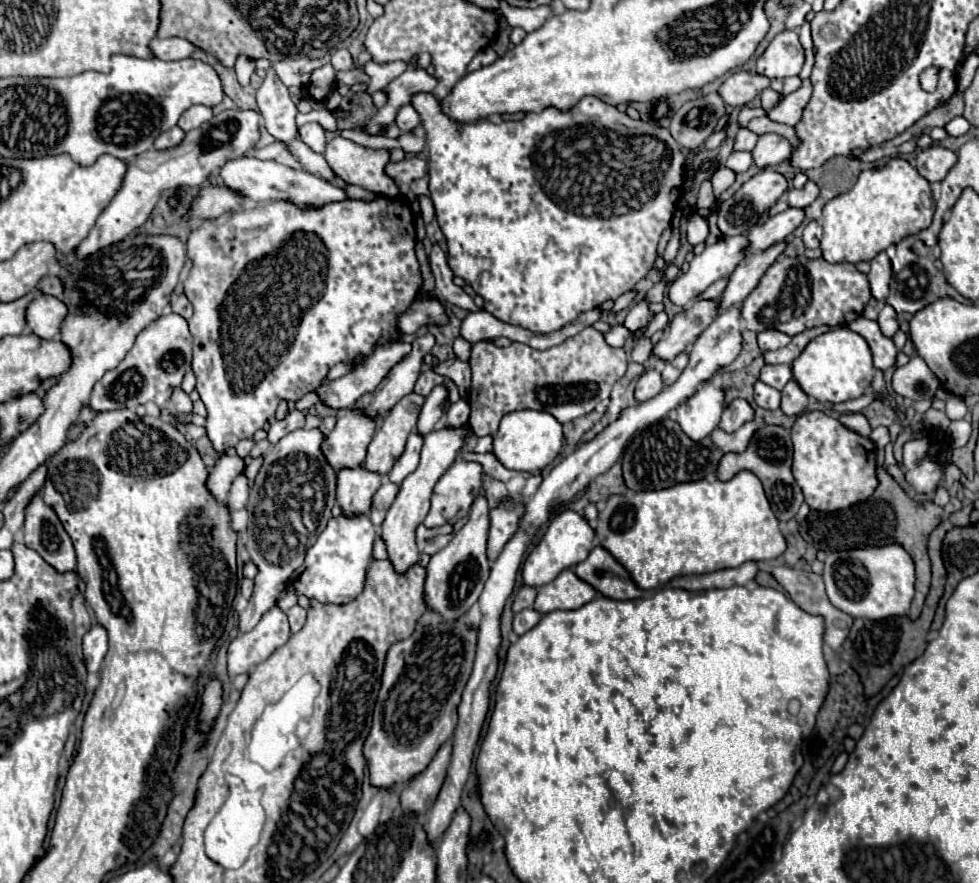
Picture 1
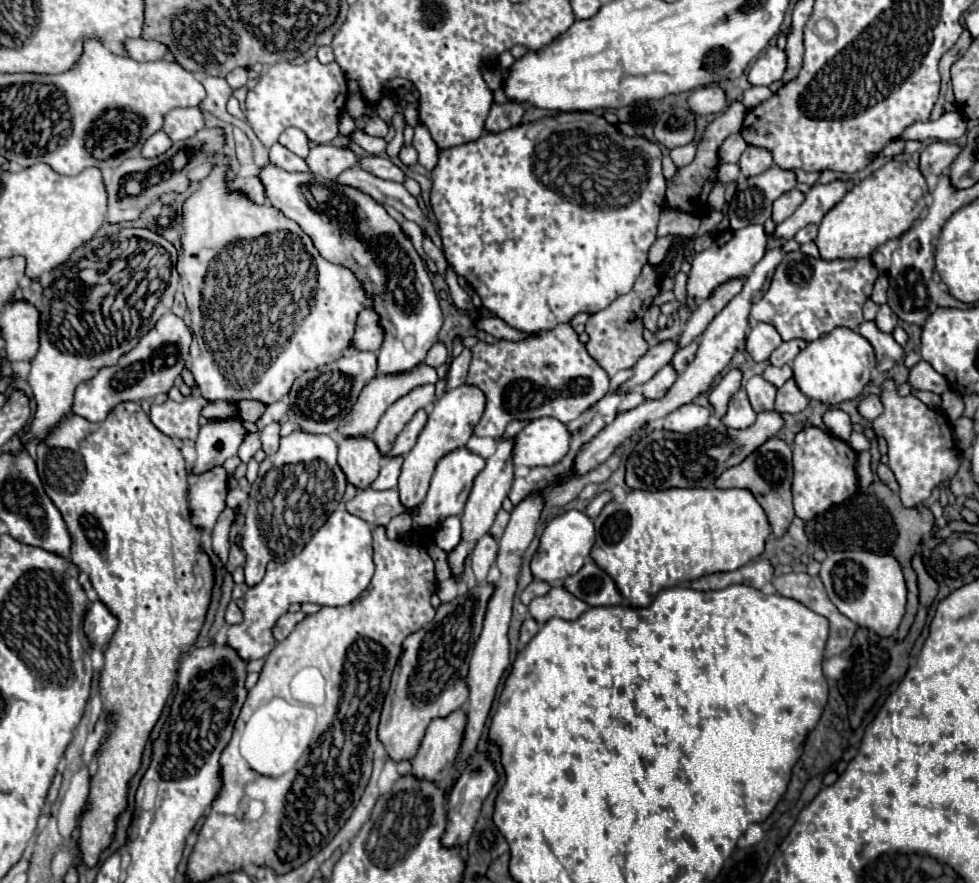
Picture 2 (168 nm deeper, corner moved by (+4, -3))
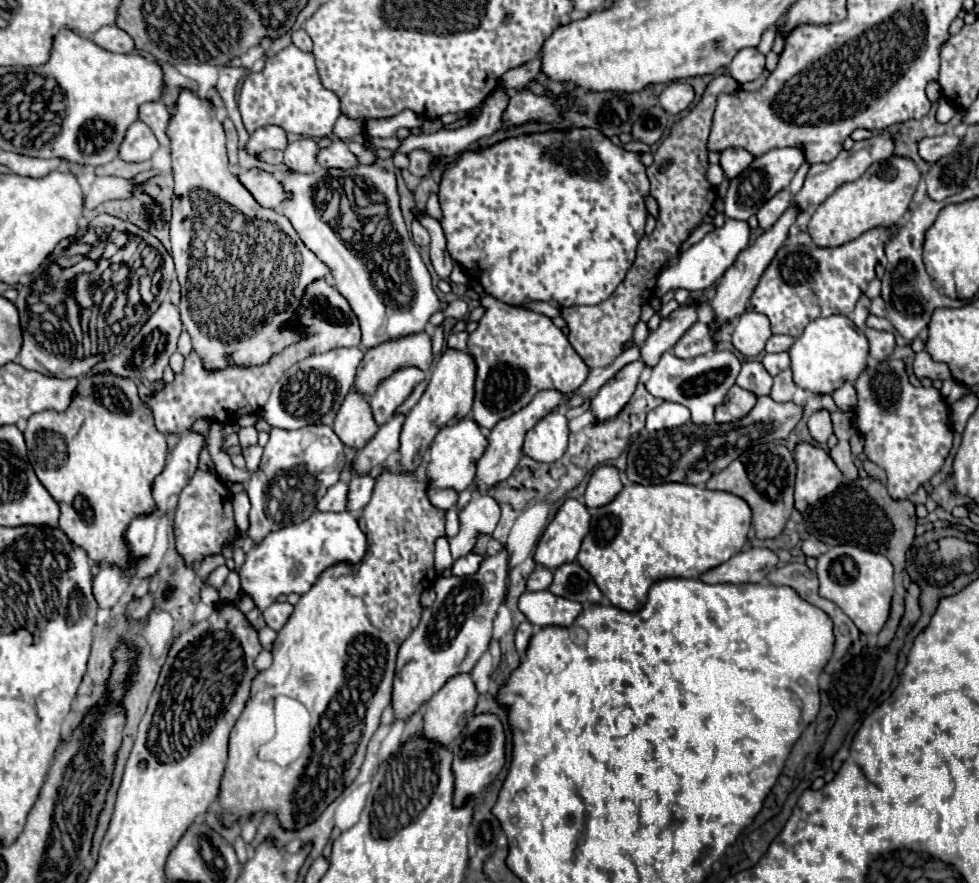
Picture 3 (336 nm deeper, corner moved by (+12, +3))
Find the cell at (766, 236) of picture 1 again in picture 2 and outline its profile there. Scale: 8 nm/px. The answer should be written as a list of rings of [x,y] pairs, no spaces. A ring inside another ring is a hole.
[[[835,180],[825,186],[811,186],[811,192],[807,194],[805,202],[787,220],[775,226],[773,238],[789,240],[797,234],[797,230],[809,224],[819,224],[823,216],[845,196],[849,186],[853,186],[853,182],[841,182],[841,180]]]

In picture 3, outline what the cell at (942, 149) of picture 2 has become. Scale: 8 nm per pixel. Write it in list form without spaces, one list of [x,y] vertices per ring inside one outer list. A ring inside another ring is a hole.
[[[935,136],[935,138],[925,138],[919,144],[919,154],[927,162],[937,162],[943,156],[949,156],[951,152],[957,150],[961,144],[959,136]]]

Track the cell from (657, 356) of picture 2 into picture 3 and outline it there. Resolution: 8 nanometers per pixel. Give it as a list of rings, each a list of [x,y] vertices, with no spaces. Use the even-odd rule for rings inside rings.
[[[641,360],[631,362],[623,370],[619,370],[615,378],[611,378],[603,388],[599,388],[597,396],[591,398],[591,412],[595,422],[613,420],[619,416],[619,412],[627,406],[629,398],[633,396],[643,370],[645,368]]]

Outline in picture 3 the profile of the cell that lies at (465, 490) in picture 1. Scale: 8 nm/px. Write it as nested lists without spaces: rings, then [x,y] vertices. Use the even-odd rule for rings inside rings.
[[[465,416],[453,426],[445,426],[439,430],[439,434],[433,438],[433,444],[429,448],[429,462],[427,462],[427,478],[433,486],[439,488],[453,488],[457,492],[463,492],[469,484],[475,480],[475,466],[477,460],[483,456],[487,448],[487,438],[481,432],[481,426],[471,418]]]

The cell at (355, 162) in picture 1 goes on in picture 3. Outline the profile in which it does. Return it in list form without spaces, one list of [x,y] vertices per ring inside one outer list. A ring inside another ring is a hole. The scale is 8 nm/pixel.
[[[311,138],[295,140],[283,150],[283,164],[291,172],[315,172],[319,168],[319,164],[315,164],[317,150],[319,146]]]

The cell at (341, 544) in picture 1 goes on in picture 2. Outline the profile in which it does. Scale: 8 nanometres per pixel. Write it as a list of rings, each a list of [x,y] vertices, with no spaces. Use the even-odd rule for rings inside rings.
[[[339,508],[331,514],[331,518],[313,534],[313,538],[307,542],[307,546],[301,550],[299,556],[283,562],[283,564],[273,564],[267,566],[269,572],[265,574],[263,582],[259,586],[253,586],[245,594],[245,610],[243,610],[243,622],[233,624],[227,628],[227,638],[225,644],[237,652],[237,656],[243,662],[251,660],[261,660],[265,658],[273,646],[273,626],[277,624],[279,616],[283,616],[289,606],[293,603],[305,604],[313,602],[319,606],[347,606],[353,600],[359,598],[359,594],[369,586],[373,578],[373,548],[371,548],[371,526],[367,526],[365,520],[349,514],[345,508]]]

